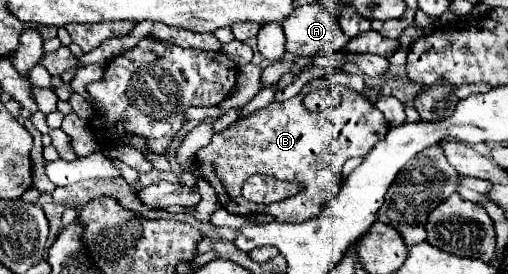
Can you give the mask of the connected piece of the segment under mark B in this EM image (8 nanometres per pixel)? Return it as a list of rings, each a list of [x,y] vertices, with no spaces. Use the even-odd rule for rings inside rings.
[[[326,78],[314,79],[306,83],[292,99],[280,103],[276,101],[232,123],[224,131],[216,133],[212,141],[198,151],[198,177],[210,183],[224,209],[236,215],[270,213],[276,217],[276,221],[306,221],[308,217],[320,213],[320,205],[330,201],[340,191],[344,161],[356,155],[366,155],[380,139],[386,137],[390,125],[386,123],[384,115],[372,101],[366,99],[364,93],[352,89],[340,87],[342,103],[336,109],[328,109],[320,115],[308,113],[302,105],[302,97],[310,91],[326,87],[330,87]],[[254,173],[270,175],[282,181],[294,181],[300,183],[302,189],[294,197],[278,203],[250,203],[240,191],[242,183]]]

